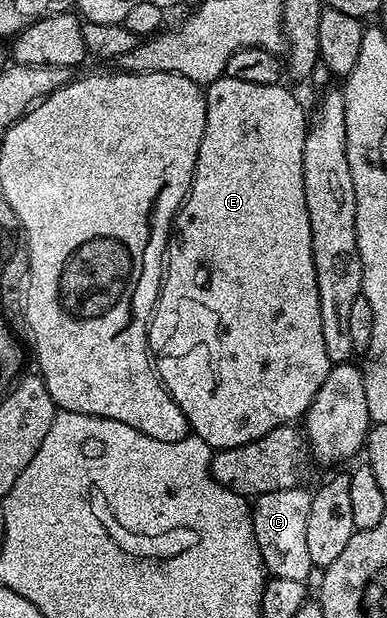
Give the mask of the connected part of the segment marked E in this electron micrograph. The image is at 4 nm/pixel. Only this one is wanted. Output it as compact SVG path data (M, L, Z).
M227 75L207 86L204 94L204 102L208 105L206 131L202 135L188 198L180 206L172 223L160 296L152 310L152 320L148 322L148 348L160 381L168 389L174 403L182 407L182 415L186 415L189 430L213 451L245 445L254 439L262 439L262 435L274 431L274 427L299 422L312 406L312 400L318 395L322 383L326 383L326 375L334 364L330 355L326 355L326 343L322 340L322 311L318 311L318 279L314 275L310 211L306 211L304 148L310 117L307 112L304 114L299 99L282 86L280 83L242 83L242 79Z

